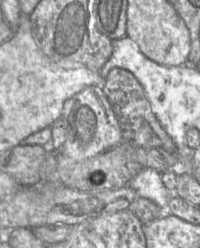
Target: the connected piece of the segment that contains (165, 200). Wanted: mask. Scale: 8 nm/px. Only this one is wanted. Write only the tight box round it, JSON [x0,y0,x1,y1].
[128,168,172,210]

